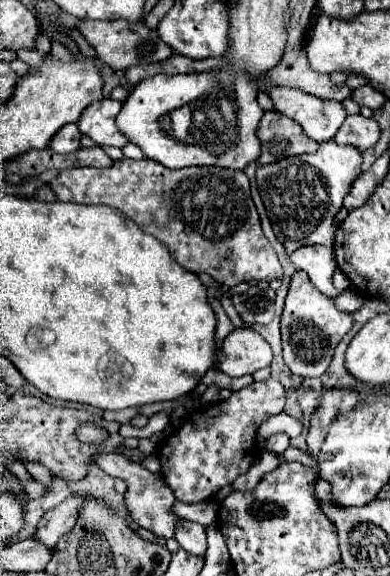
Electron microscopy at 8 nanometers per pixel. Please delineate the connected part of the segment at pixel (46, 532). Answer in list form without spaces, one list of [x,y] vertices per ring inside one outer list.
[[[73,495],[67,501],[63,501],[61,505],[57,505],[55,509],[49,509],[39,525],[37,531],[33,535],[33,541],[39,541],[41,545],[47,545],[49,549],[55,549],[55,545],[59,543],[59,539],[73,529],[75,521],[77,521],[77,511],[81,507],[81,503],[87,499],[87,495]]]

